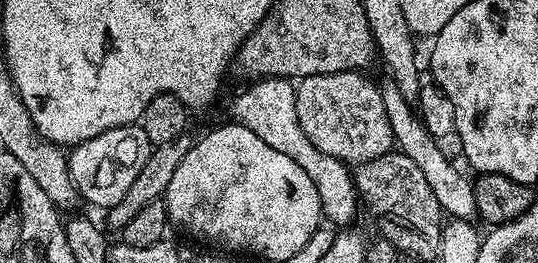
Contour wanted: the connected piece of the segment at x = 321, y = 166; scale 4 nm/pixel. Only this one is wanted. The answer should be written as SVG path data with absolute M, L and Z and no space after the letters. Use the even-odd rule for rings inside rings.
M265 78L254 80L243 93L239 94L231 105L232 120L244 125L251 133L255 133L261 141L266 142L278 153L286 154L295 161L297 167L303 169L310 177L314 191L319 195L322 216L334 226L345 227L352 221L355 211L359 209L359 196L350 168L337 158L323 153L307 139L299 125L298 113L295 109L296 86L287 79Z

